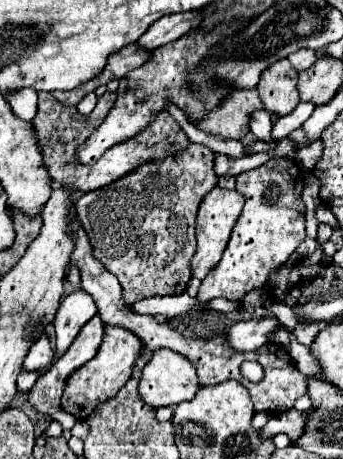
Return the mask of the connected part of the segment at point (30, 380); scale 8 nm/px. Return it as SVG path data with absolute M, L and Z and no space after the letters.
M51 364L45 366L45 368L41 368L41 370L35 370L35 372L27 372L27 370L23 370L23 372L19 374L19 378L17 378L17 392L23 392L23 394L29 392L31 386L37 382L37 378L43 376L43 374L47 372L47 368L51 368Z

